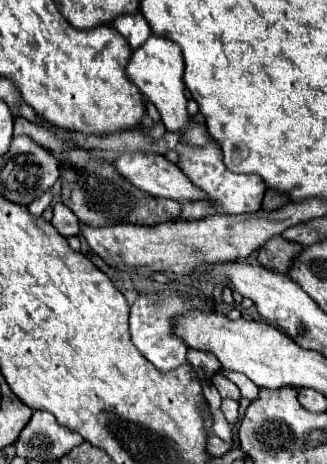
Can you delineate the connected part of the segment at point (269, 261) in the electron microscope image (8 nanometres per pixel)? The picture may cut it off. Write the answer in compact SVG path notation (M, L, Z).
M274 235L258 249L258 261L266 269L274 269L280 273L286 273L294 255L300 253L302 247L298 243L292 243L284 239L282 235Z

